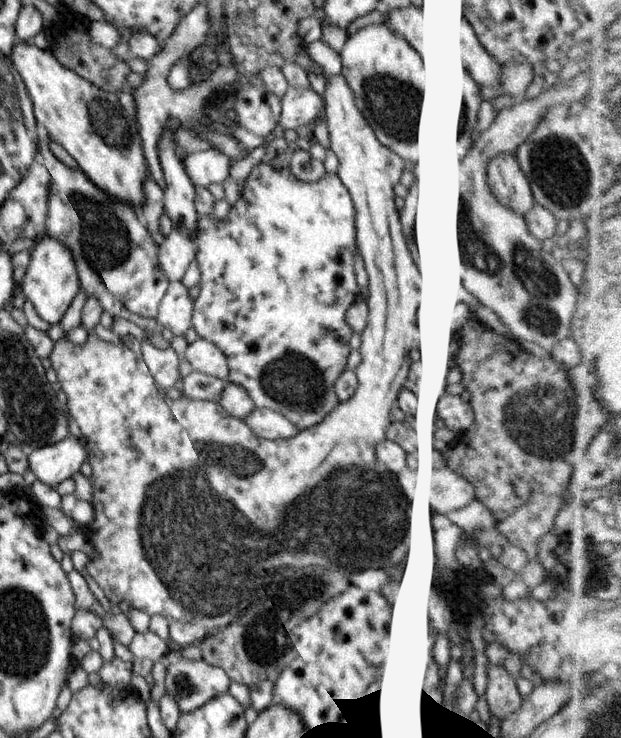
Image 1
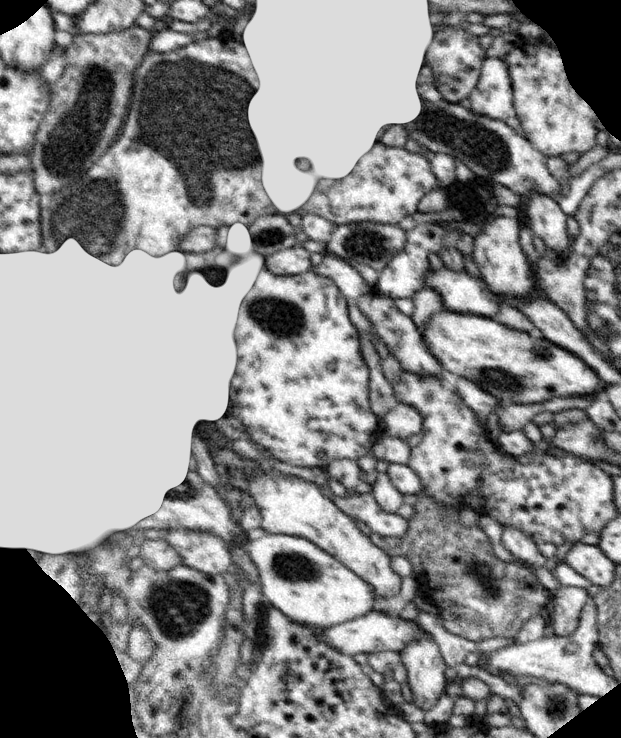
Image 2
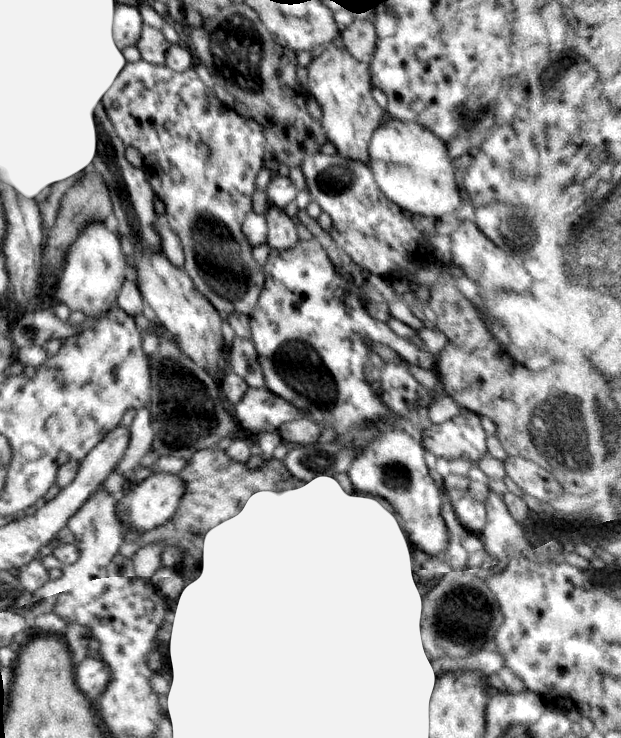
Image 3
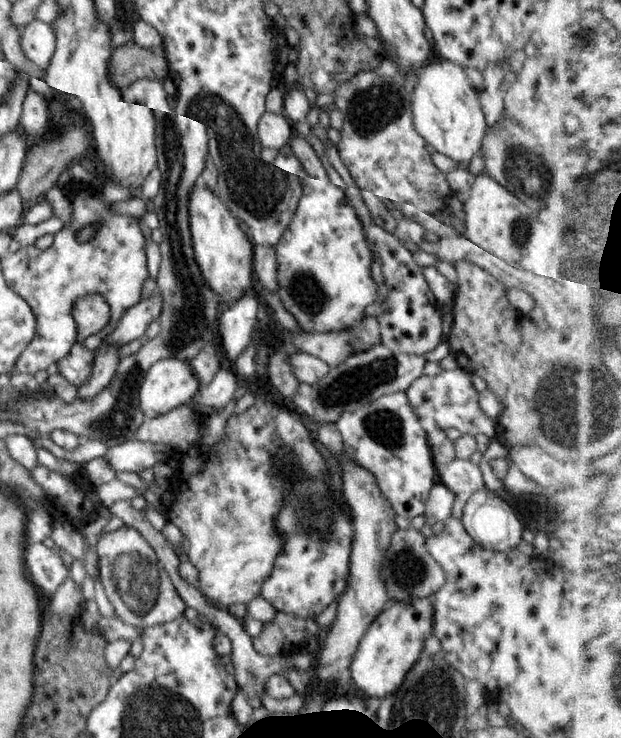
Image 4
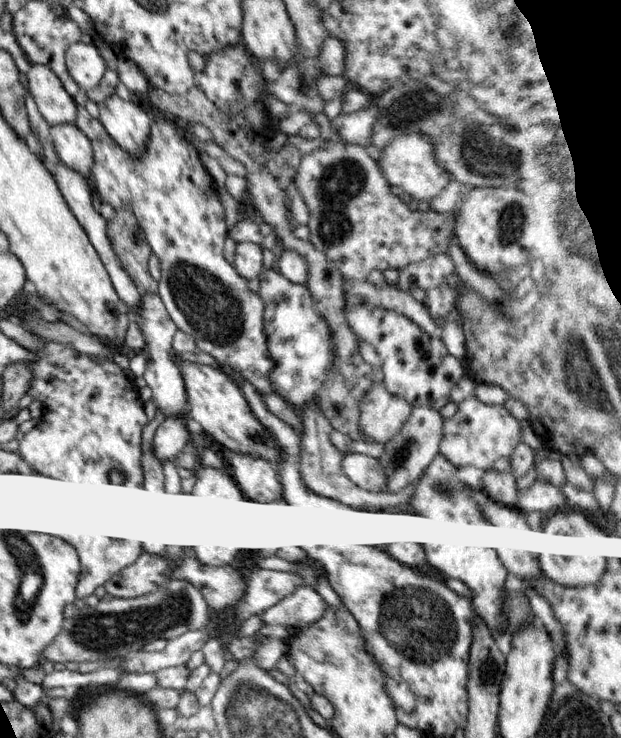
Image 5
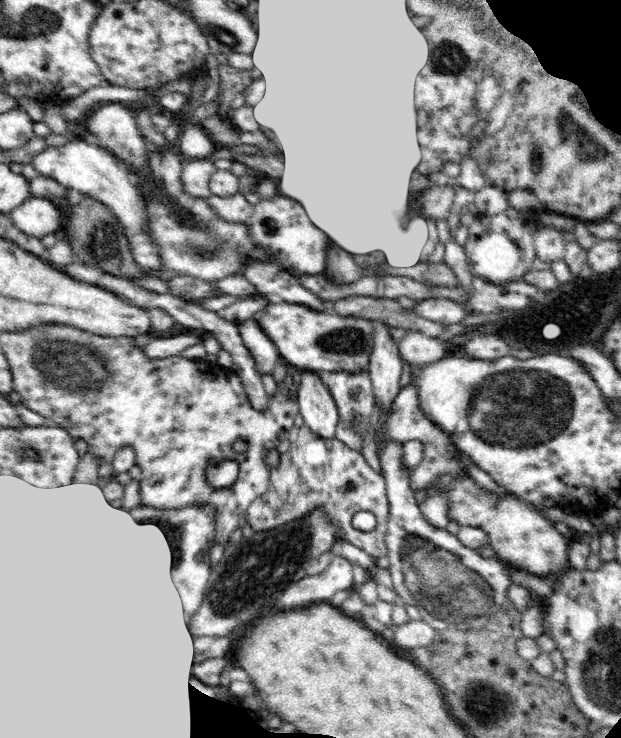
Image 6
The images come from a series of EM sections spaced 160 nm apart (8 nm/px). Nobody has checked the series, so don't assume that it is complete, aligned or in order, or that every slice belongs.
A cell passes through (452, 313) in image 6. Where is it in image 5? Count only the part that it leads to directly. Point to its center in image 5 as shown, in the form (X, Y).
(365, 472)

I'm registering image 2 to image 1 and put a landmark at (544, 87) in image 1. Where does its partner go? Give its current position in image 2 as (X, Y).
(239, 656)

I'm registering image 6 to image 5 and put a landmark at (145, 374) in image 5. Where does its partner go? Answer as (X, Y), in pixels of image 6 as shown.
(201, 352)

